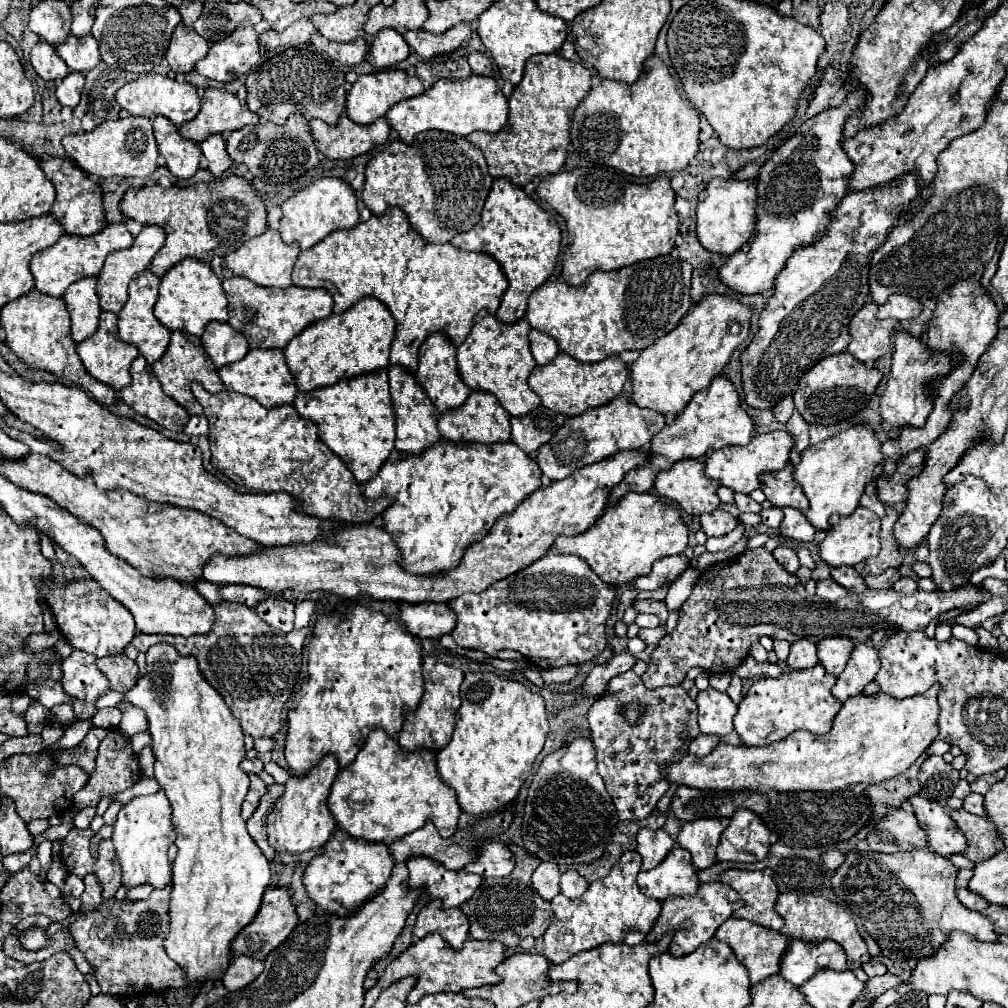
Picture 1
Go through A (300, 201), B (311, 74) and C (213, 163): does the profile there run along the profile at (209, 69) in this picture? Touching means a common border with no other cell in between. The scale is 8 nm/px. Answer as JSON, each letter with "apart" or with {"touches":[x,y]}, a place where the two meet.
{"A":"apart","B":{"touches":[256,63]},"C":"apart"}

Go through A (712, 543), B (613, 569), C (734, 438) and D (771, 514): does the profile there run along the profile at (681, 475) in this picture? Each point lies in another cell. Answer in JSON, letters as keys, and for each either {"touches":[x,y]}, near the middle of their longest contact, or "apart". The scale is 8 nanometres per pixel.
{"A":"apart","B":{"touches":[670,503]},"C":{"touches":[672,466]},"D":"apart"}

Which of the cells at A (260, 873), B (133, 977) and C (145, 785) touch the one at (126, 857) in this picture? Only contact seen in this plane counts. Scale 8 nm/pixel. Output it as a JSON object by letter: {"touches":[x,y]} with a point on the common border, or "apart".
{"A":{"touches":[171,814]},"B":{"touches":[163,886]},"C":{"touches":[140,795]}}

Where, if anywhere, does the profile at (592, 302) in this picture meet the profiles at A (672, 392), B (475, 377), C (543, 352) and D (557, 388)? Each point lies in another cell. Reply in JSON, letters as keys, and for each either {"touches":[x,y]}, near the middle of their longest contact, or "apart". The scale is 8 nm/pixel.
{"A":{"touches":[669,332]},"B":{"touches":[528,322]},"C":{"touches":[549,335]},"D":{"touches":[587,361]}}

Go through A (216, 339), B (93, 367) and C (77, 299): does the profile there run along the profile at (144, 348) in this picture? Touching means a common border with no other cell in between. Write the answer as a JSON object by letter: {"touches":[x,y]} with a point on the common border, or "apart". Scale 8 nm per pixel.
{"A":"apart","B":{"touches":[123,338]},"C":"apart"}

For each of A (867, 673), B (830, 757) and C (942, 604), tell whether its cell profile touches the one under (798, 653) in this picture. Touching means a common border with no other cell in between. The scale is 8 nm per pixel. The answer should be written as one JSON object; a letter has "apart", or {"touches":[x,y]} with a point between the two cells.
{"A":"apart","B":"apart","C":{"touches":[805,638]}}

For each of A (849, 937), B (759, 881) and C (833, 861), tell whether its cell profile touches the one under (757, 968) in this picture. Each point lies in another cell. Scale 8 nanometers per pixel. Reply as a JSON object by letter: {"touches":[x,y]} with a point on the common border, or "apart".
{"A":{"touches":[785,934]},"B":{"touches":[756,923]},"C":"apart"}

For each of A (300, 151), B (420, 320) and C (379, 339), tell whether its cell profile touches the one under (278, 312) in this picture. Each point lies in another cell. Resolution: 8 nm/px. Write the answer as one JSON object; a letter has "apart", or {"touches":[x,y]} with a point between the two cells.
{"A":"apart","B":{"touches":[332,298]},"C":{"touches":[306,327]}}

